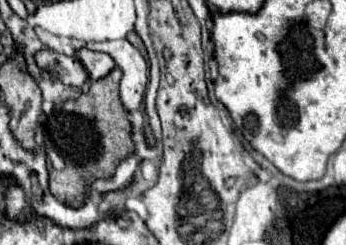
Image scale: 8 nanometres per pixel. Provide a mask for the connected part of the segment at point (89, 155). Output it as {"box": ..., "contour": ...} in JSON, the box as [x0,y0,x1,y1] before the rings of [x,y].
{"box":[45,69,133,207],"contour":[[[115,69],[109,77],[93,81],[79,99],[65,101],[45,119],[45,145],[51,145],[51,149],[57,151],[65,161],[63,169],[55,169],[51,165],[49,189],[57,199],[75,207],[81,205],[85,193],[91,189],[91,183],[97,177],[111,177],[117,163],[133,151],[131,125],[119,99],[119,81],[121,71]]]}

